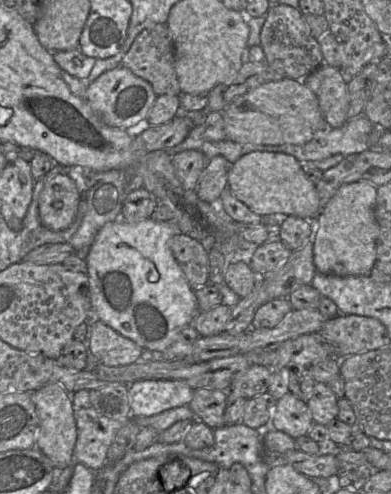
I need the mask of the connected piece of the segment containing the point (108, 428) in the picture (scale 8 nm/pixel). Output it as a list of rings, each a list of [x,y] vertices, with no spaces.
[[[92,406],[77,408],[75,419],[78,438],[73,453],[74,462],[97,472],[106,465],[108,450],[126,421],[107,418]]]

